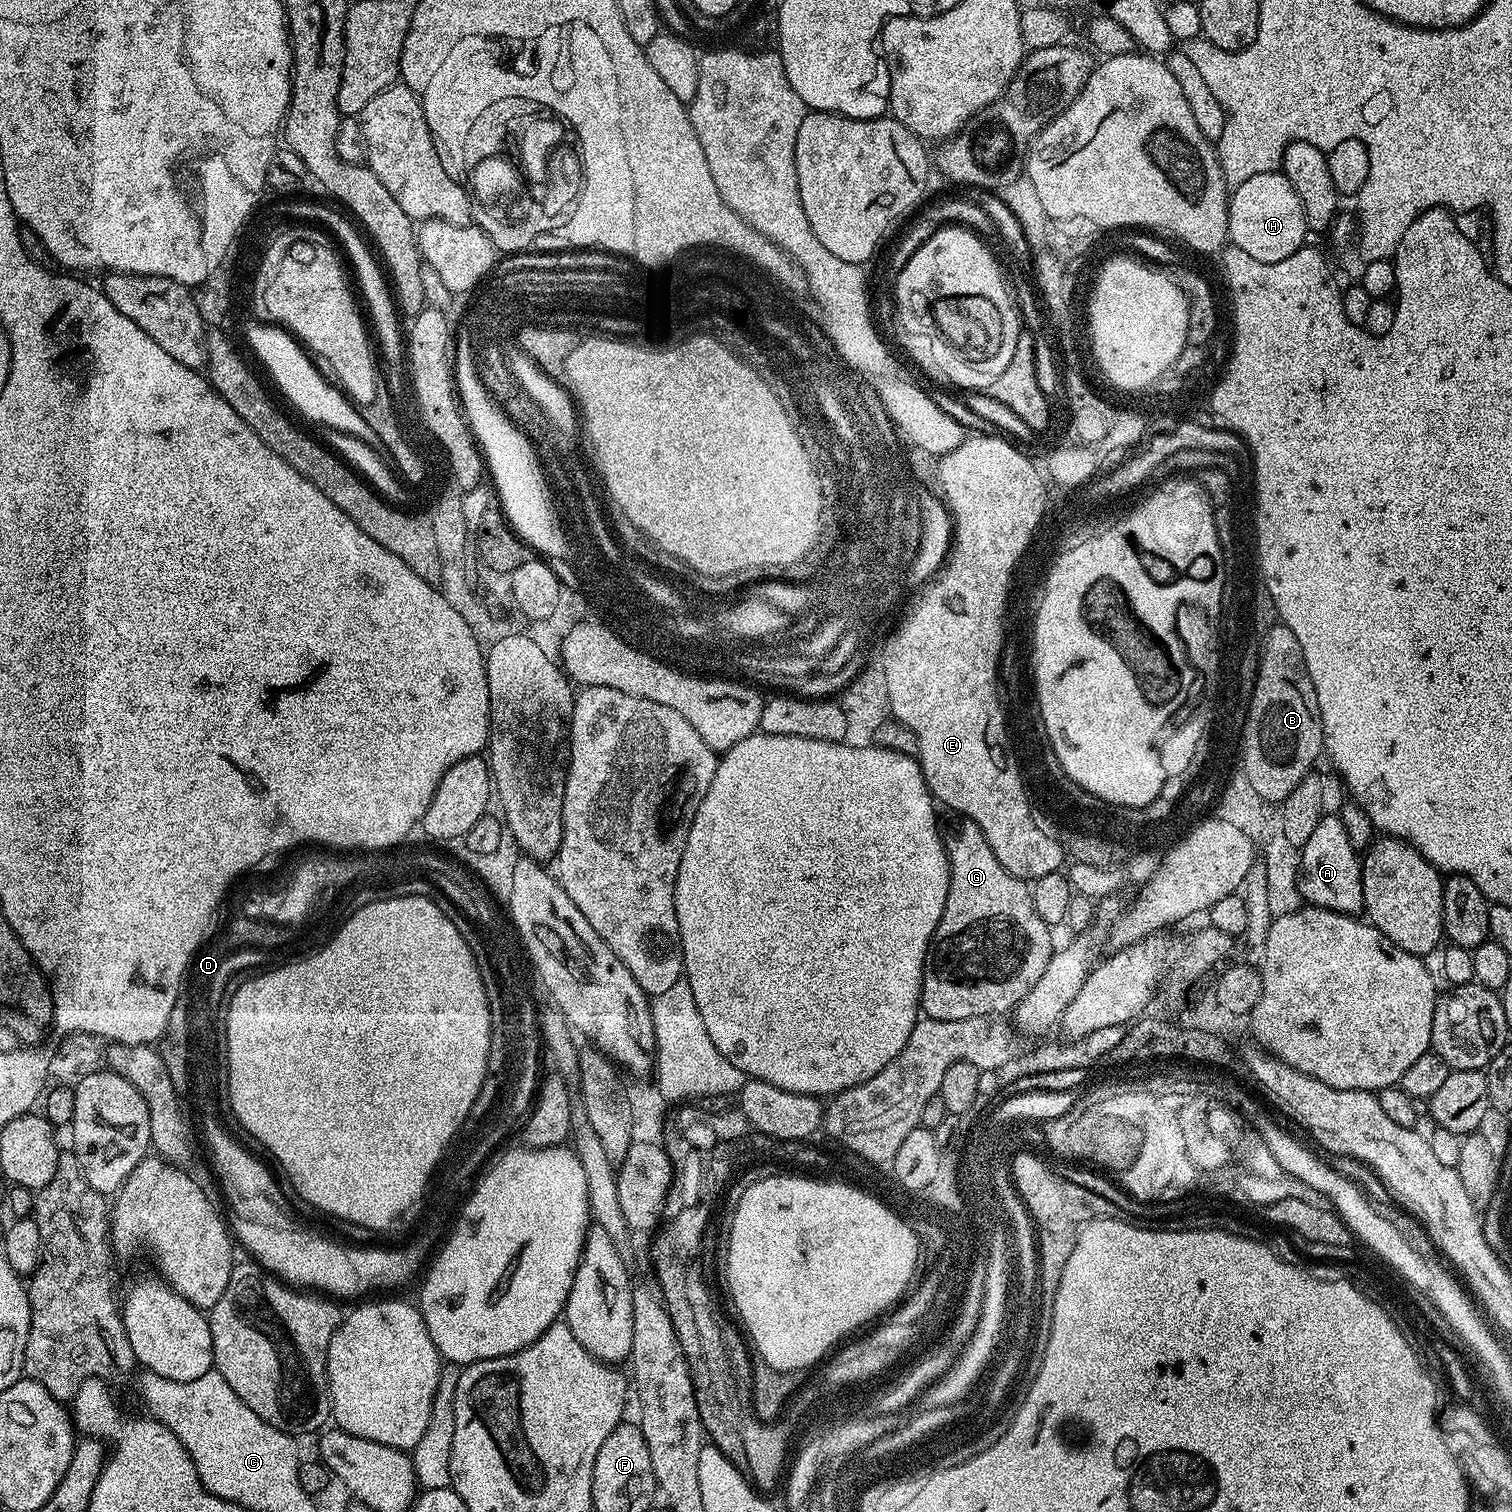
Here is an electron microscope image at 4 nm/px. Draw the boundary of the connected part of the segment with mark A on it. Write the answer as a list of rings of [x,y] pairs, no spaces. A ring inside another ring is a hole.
[[[1324,814],[1309,840],[1299,849],[1300,899],[1313,908],[1329,908],[1347,916],[1356,916],[1364,911],[1362,894],[1362,858],[1350,844],[1346,829],[1339,815]]]

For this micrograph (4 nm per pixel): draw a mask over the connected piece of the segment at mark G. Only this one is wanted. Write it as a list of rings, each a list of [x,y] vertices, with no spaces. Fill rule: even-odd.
[[[961,815],[952,819],[956,820],[950,821],[948,825],[945,823],[942,828],[944,848],[948,851],[948,865],[950,866],[950,890],[946,894],[946,910],[942,910],[942,918],[932,935],[930,970],[925,971],[922,982],[920,1011],[930,1020],[957,1020],[958,1018],[978,1018],[979,1016],[992,1018],[997,1014],[1004,1014],[1000,1012],[1011,1013],[1016,1005],[1022,1002],[1022,998],[1026,998],[1026,994],[1030,994],[1030,990],[1034,990],[1034,986],[1038,986],[1038,978],[1042,978],[1042,974],[1046,974],[1046,966],[1054,951],[1053,929],[1046,922],[1042,922],[1042,918],[1038,918],[1038,910],[1034,910],[1031,887],[1014,874],[1010,874],[1010,870],[1006,870],[1006,866],[1002,866],[1002,862],[998,862],[998,858],[994,858],[994,850],[990,850],[990,842],[986,842],[986,834],[982,834],[978,822]]]

